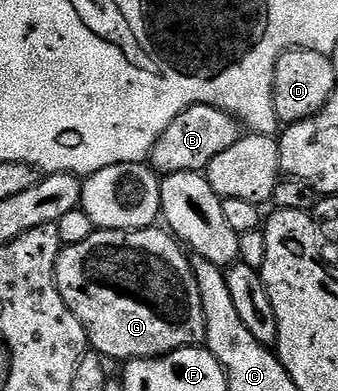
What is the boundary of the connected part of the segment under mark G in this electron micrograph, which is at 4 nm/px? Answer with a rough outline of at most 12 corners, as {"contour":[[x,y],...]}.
{"contour":[[95,228],[56,283],[111,362],[205,342],[187,250]]}

